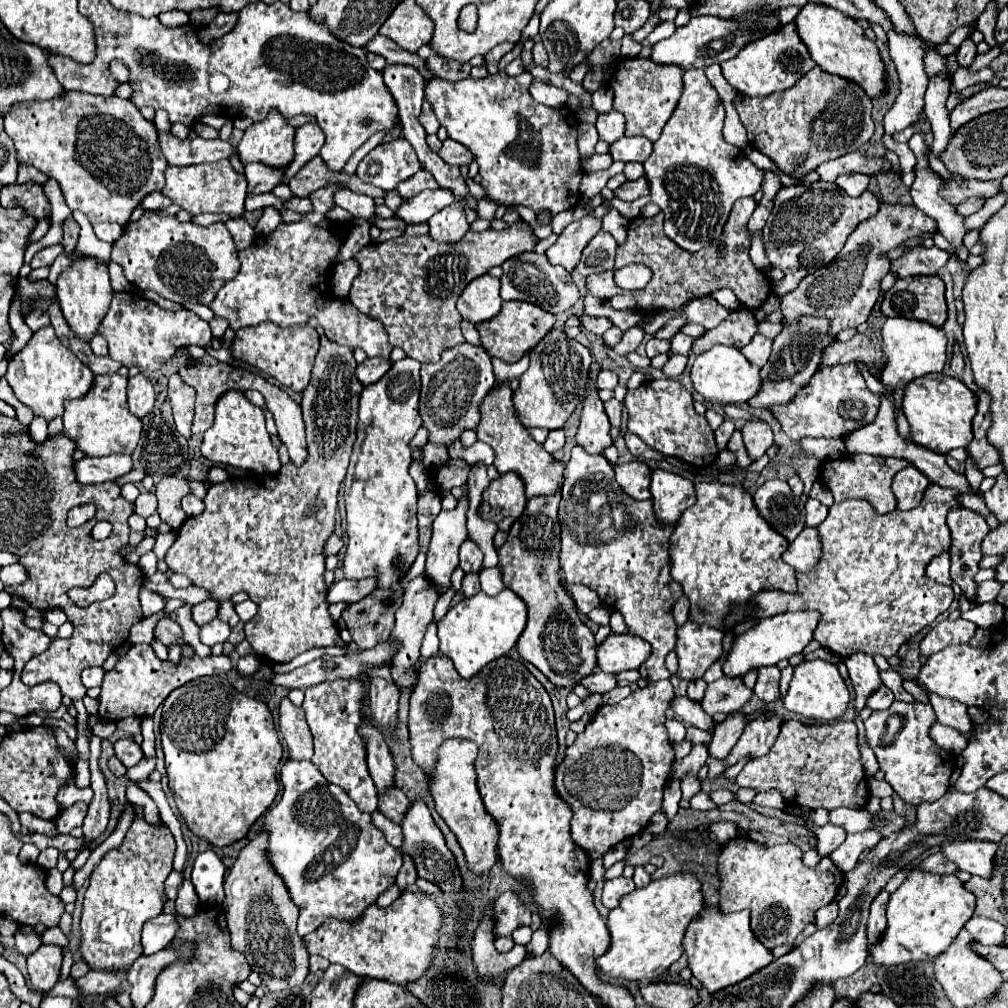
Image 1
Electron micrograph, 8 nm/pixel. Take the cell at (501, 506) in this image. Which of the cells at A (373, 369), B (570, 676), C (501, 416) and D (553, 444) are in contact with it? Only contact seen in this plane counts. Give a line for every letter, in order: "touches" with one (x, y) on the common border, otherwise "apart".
A: apart
B: touches (519, 516)
C: touches (521, 479)
D: apart

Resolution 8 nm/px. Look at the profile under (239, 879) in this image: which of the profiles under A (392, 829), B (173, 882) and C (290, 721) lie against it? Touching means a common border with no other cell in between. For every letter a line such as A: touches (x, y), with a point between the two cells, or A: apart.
A: apart
B: apart
C: apart

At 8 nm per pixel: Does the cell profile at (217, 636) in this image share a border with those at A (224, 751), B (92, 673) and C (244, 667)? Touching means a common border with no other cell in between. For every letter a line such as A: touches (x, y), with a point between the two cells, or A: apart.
A: apart
B: apart
C: apart

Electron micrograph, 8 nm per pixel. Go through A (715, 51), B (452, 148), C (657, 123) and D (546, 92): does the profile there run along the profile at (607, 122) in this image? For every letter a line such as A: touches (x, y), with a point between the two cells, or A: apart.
A: apart
B: apart
C: touches (624, 118)
D: apart

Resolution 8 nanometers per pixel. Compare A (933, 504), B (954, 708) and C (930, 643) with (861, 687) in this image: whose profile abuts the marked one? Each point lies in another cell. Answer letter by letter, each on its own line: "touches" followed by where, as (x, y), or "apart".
A: touches (859, 652)
B: apart
C: apart

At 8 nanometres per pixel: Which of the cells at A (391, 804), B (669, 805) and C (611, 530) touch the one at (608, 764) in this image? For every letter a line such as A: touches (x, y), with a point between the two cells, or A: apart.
A: apart
B: touches (663, 793)
C: touches (658, 680)

